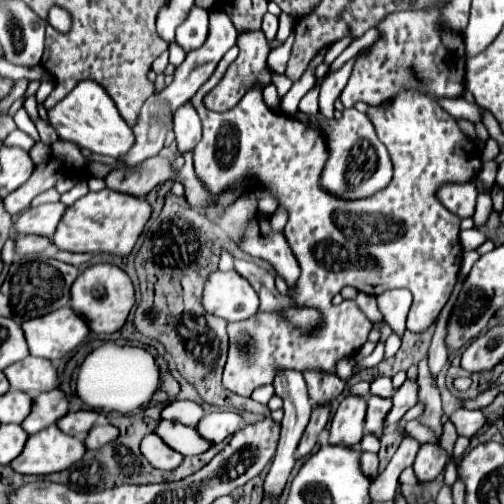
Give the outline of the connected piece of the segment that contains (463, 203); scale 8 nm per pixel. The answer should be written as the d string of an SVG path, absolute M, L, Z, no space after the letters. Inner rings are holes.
M475 182L443 186L439 190L439 200L459 218L471 218L475 214L475 200L477 200Z

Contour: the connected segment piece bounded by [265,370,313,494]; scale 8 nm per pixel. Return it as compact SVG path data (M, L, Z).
M283 370L283 374L281 372L277 374L277 378L275 378L273 384L275 384L275 394L283 400L283 412L285 412L285 416L281 420L281 438L279 438L277 454L275 454L275 460L271 464L269 474L265 478L265 492L269 492L269 494L281 494L281 490L283 490L283 486L285 486L289 474L291 474L291 468L295 464L293 454L295 454L297 444L299 444L299 440L303 436L303 430L305 430L305 426L309 422L313 406L311 406L311 400L307 396L307 384L305 384L305 378L303 378L301 372Z

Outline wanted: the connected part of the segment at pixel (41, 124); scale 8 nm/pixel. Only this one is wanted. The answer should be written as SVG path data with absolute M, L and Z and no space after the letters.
M37 120L35 122L35 126L37 126L37 130L39 130L39 136L41 136L41 142L55 142L55 140L59 140L59 136L55 134L55 130L53 130L53 126L51 124L47 124L45 120Z

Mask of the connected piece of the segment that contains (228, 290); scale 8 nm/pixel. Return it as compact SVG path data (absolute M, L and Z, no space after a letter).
M213 270L203 286L203 308L227 322L239 322L259 310L259 298L235 270Z

